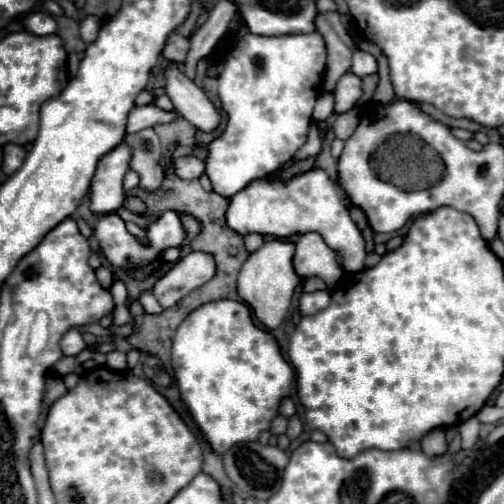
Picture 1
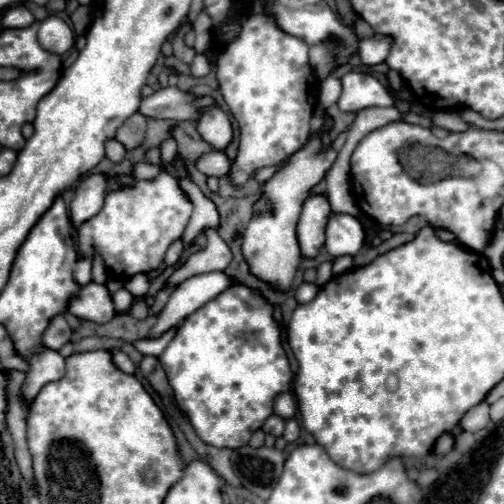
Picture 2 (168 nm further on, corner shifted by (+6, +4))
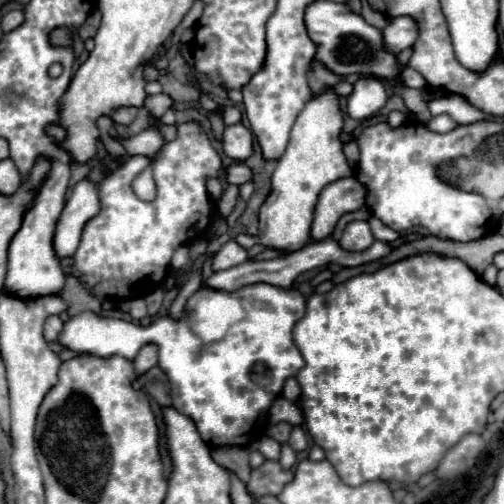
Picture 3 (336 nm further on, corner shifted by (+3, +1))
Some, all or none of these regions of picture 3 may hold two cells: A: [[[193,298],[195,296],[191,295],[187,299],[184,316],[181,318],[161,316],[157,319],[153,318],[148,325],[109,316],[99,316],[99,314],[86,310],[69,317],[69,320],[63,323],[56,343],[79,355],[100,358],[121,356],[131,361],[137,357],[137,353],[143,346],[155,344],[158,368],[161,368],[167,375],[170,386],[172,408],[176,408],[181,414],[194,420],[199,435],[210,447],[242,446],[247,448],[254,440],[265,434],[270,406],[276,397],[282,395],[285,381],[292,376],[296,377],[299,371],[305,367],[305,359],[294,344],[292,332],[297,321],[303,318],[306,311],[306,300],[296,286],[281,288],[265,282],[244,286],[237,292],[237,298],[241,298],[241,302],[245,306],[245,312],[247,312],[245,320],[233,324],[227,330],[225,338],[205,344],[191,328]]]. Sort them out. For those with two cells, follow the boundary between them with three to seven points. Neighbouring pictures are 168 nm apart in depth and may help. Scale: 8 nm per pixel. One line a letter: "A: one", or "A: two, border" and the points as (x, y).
A: one

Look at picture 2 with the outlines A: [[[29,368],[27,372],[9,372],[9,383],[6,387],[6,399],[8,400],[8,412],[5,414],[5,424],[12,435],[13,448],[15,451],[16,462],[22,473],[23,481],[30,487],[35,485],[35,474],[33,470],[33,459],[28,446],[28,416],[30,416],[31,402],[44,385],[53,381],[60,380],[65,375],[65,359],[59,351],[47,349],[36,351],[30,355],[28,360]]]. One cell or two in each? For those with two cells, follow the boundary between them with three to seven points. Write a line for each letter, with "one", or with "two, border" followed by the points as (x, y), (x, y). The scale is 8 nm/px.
A: two, border (26, 373), (21, 391), (24, 399), (29, 403)

